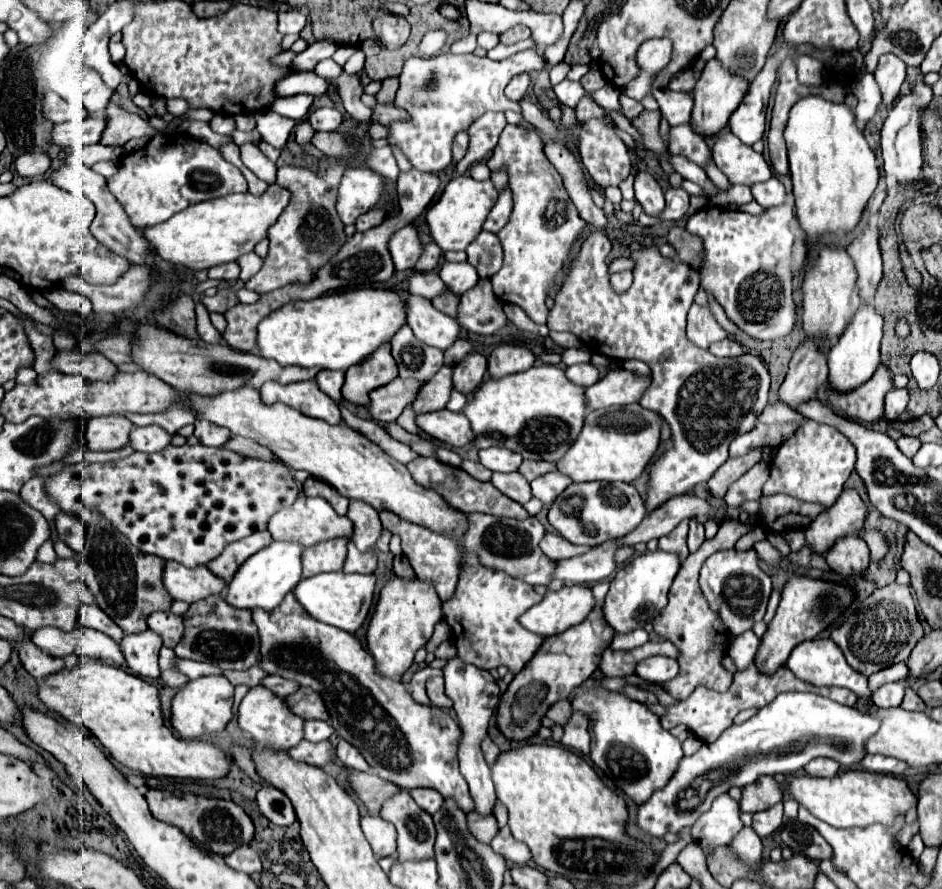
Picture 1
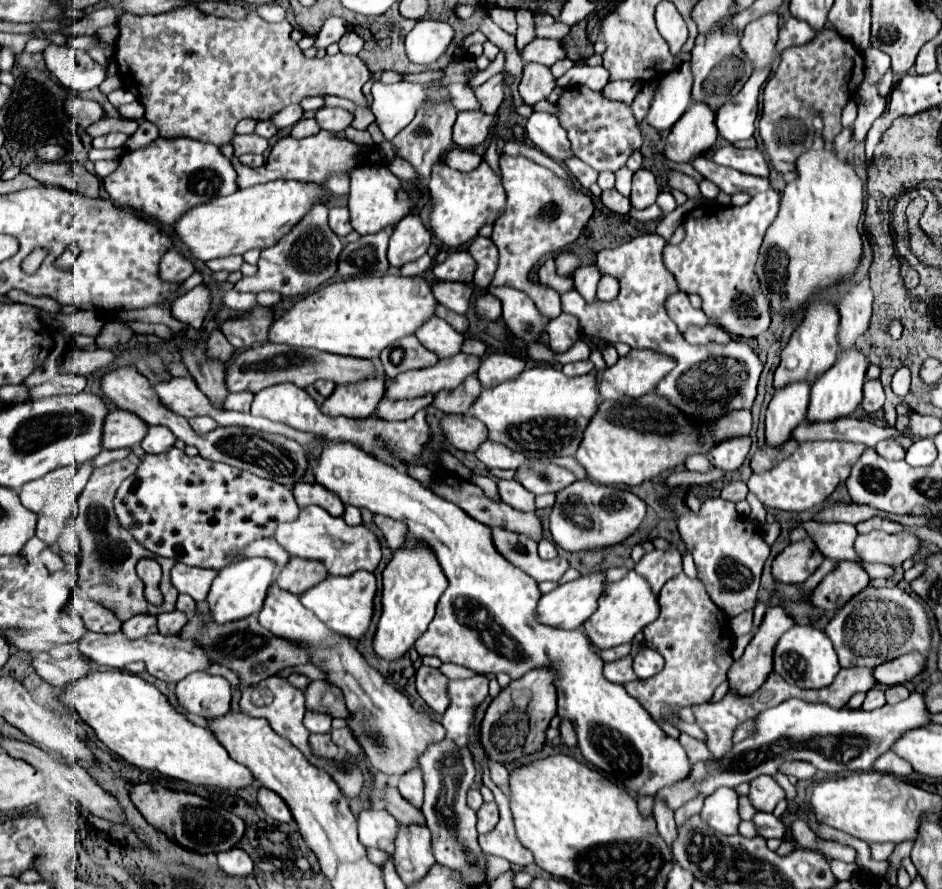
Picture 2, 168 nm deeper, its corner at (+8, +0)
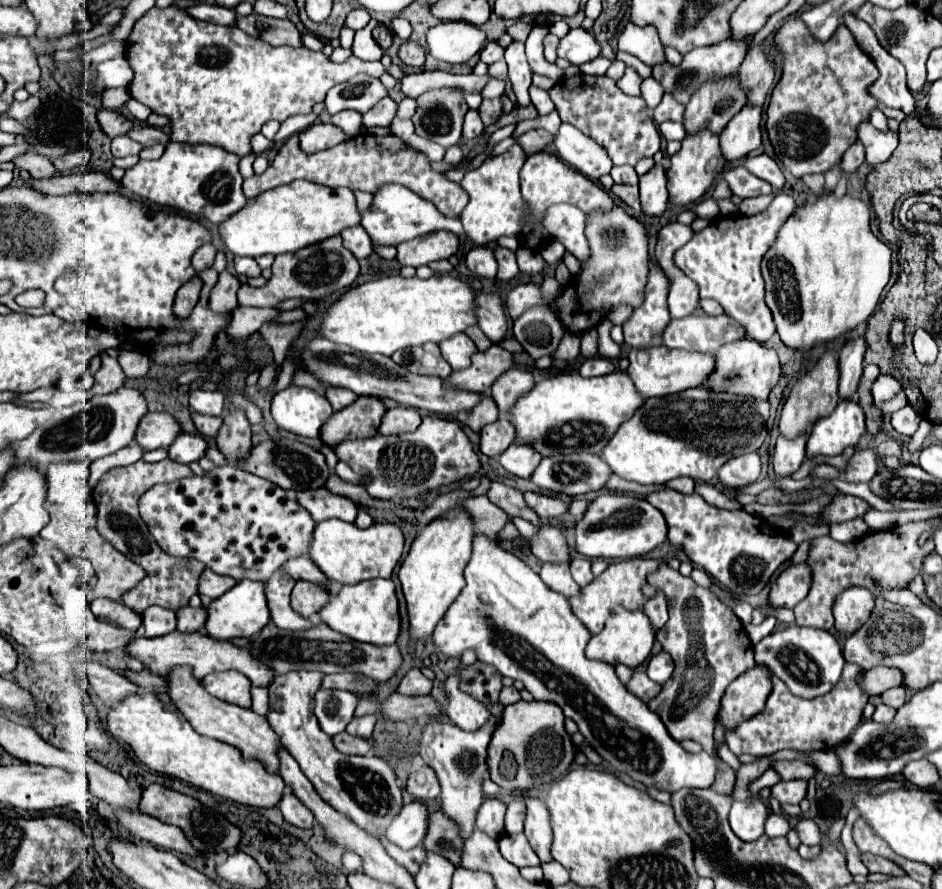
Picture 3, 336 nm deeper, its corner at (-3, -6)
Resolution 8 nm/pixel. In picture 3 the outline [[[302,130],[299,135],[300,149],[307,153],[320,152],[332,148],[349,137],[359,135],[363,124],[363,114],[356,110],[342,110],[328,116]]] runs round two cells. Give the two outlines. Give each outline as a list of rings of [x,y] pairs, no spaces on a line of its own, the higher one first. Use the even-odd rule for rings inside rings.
[[[342,110],[328,116],[327,119],[334,125],[339,126],[346,134],[349,134],[349,137],[359,135],[363,124],[363,114],[356,112],[356,110]]]
[[[324,119],[302,130],[299,135],[300,149],[307,153],[320,152],[349,140],[349,134],[328,119]]]

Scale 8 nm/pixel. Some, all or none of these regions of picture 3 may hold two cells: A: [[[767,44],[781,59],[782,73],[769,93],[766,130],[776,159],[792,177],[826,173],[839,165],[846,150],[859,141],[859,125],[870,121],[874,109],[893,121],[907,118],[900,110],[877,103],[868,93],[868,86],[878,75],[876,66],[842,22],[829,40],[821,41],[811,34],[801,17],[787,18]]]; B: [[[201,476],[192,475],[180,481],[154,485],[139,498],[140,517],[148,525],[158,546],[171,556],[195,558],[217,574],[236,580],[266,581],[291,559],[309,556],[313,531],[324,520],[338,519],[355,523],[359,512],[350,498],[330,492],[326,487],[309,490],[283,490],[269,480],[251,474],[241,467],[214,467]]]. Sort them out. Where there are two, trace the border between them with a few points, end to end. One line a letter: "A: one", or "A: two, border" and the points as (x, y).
A: one
B: two, border (297, 491), (295, 494), (296, 500), (316, 523)

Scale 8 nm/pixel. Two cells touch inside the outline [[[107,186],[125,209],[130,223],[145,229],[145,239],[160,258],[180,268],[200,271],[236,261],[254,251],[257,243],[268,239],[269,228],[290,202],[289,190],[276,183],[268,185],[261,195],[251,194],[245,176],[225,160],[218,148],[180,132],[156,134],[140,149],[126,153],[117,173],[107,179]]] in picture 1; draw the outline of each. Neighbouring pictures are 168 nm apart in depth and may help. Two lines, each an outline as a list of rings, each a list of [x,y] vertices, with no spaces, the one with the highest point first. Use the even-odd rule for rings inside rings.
[[[180,132],[156,134],[150,137],[150,140],[140,149],[126,153],[119,162],[117,173],[107,179],[107,186],[111,194],[117,198],[118,203],[125,209],[130,223],[140,229],[166,222],[171,216],[192,204],[248,191],[245,176],[234,164],[225,160],[218,148]]]
[[[270,184],[261,195],[251,192],[228,194],[214,200],[192,204],[166,222],[148,226],[145,239],[160,258],[180,268],[204,270],[238,260],[254,251],[257,243],[268,239],[268,231],[277,223],[290,202],[287,188]]]

